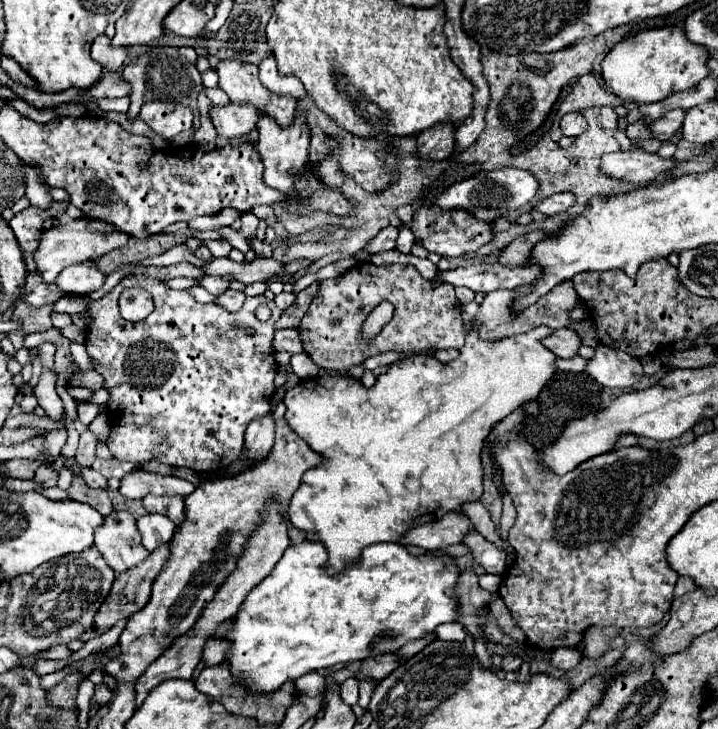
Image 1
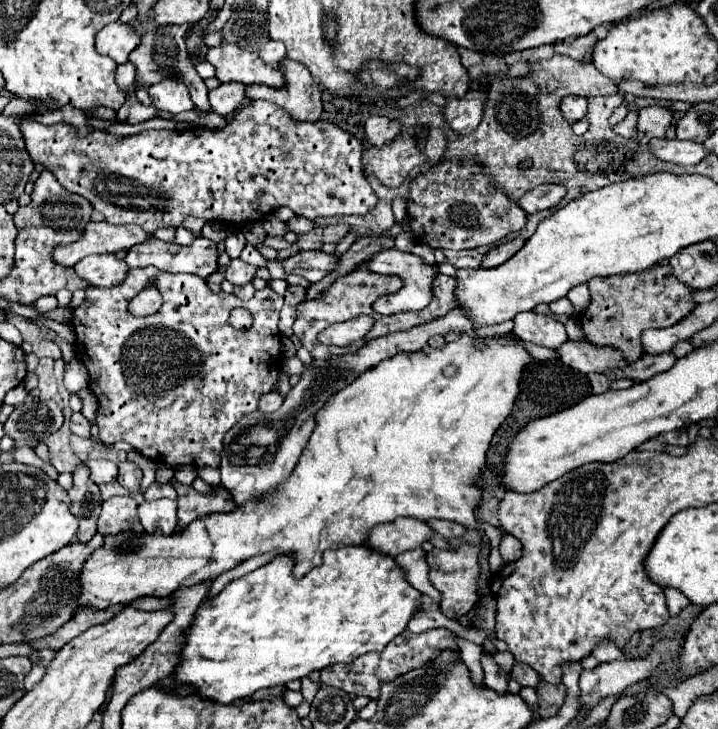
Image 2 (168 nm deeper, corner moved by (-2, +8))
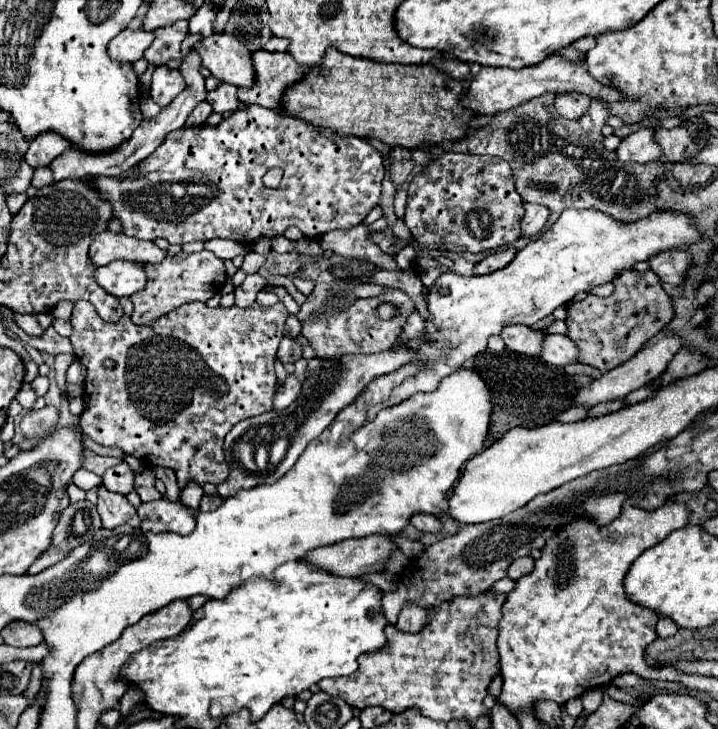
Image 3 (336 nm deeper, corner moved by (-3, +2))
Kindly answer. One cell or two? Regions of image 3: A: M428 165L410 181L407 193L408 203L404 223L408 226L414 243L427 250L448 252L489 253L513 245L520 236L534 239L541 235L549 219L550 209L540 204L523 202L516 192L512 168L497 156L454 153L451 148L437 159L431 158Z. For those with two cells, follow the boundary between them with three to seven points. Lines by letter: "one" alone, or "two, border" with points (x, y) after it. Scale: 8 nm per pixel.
A: two, border (524, 202), (524, 212), (519, 221), (521, 235)

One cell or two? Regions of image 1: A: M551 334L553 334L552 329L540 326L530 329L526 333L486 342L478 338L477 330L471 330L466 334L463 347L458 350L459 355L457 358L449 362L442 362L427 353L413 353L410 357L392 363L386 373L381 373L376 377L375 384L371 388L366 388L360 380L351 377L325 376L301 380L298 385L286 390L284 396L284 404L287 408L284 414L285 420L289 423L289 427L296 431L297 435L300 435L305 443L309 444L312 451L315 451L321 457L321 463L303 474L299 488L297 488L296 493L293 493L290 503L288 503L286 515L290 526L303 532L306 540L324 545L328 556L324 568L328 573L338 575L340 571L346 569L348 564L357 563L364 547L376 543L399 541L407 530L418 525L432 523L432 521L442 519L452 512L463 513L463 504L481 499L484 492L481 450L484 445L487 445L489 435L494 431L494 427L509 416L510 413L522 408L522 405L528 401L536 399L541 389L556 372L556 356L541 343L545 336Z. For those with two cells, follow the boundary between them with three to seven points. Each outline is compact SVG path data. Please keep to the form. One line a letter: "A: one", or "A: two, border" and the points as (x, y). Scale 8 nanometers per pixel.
A: one

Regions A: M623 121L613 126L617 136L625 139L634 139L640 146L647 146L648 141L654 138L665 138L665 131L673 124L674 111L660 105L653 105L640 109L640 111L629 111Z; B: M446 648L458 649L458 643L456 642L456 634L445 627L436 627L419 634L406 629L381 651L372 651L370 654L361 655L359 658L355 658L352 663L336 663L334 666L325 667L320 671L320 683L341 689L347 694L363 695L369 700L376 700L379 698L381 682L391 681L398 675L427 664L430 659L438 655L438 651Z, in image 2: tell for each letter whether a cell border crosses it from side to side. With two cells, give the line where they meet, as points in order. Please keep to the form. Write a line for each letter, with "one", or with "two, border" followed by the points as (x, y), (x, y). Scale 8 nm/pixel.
A: two, border (638, 112), (637, 130), (634, 138)
B: one

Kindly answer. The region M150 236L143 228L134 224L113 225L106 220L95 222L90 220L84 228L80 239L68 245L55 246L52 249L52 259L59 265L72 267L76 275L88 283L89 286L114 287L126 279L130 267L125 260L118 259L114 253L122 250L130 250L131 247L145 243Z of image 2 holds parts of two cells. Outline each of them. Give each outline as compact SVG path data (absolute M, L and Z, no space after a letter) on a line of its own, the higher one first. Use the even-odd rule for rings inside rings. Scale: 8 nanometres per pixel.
M90 220L80 239L52 249L52 259L59 265L74 267L75 263L88 256L130 250L131 247L145 243L149 238L148 233L138 225L113 225L106 220L97 223Z
M112 253L94 254L81 259L72 267L76 275L89 286L114 287L126 279L130 267Z

